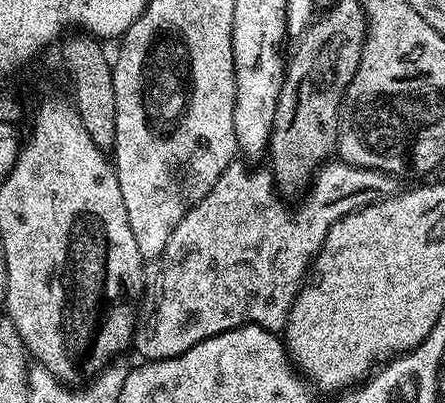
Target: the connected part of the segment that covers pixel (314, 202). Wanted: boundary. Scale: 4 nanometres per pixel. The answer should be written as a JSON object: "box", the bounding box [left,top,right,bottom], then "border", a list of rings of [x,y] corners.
{"box":[132,161,399,361],"border":[[[234,161],[219,181],[215,181],[211,193],[207,193],[207,197],[203,197],[203,201],[175,225],[167,249],[146,266],[143,302],[139,307],[139,322],[133,333],[132,346],[137,347],[142,360],[152,361],[179,357],[197,343],[233,327],[252,325],[280,332],[329,227],[352,211],[360,211],[378,199],[396,195],[399,191],[397,183],[398,180],[386,171],[329,161],[317,168],[317,174],[304,192],[305,200],[292,211],[273,182],[272,170],[248,171],[241,161]]]}

